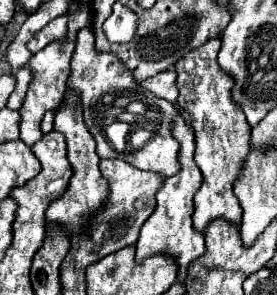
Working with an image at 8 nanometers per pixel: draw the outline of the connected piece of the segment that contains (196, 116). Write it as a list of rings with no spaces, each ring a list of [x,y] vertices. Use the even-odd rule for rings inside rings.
[[[221,37],[207,41],[197,47],[197,51],[189,51],[175,63],[177,71],[177,89],[179,101],[177,105],[189,111],[191,127],[195,129],[195,163],[203,173],[203,185],[195,195],[195,213],[193,225],[199,231],[213,219],[227,219],[231,223],[241,223],[241,205],[233,195],[233,183],[243,167],[243,159],[249,155],[249,135],[251,127],[245,123],[245,113],[237,103],[233,103],[233,77],[225,75],[217,63],[217,51],[221,49]]]

